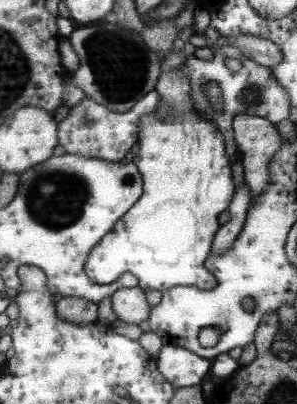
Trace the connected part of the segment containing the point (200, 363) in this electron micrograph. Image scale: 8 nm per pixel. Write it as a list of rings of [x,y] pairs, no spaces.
[[[164,345],[158,355],[158,369],[162,372],[163,377],[177,387],[193,387],[204,383],[203,379],[209,375],[211,363],[204,357],[199,357],[192,350],[183,349],[182,346]]]

